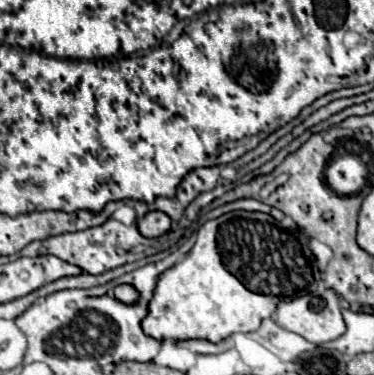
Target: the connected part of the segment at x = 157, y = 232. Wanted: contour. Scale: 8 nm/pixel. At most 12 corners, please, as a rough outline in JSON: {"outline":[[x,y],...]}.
{"outline":[[147,212],[137,228],[147,238],[171,230],[171,218],[163,212]]}

